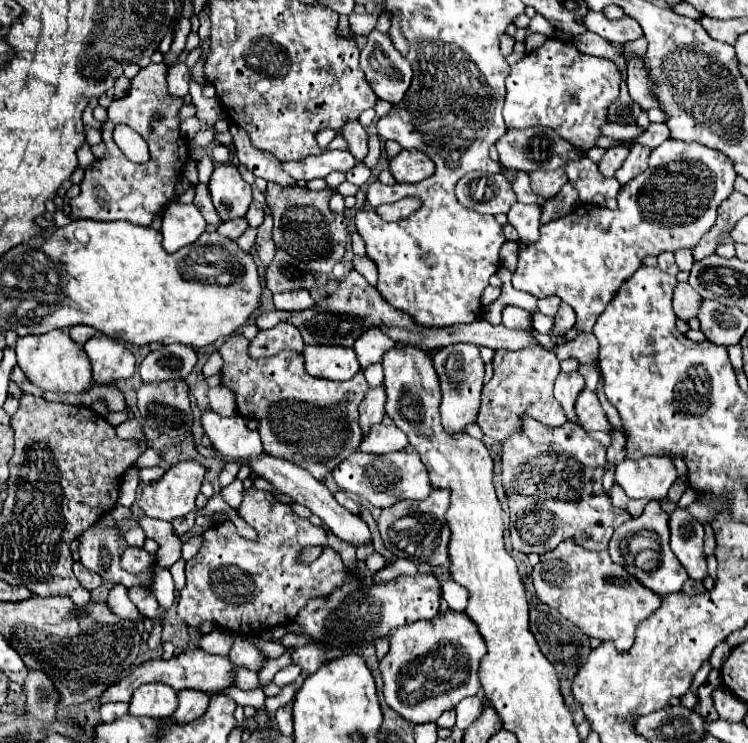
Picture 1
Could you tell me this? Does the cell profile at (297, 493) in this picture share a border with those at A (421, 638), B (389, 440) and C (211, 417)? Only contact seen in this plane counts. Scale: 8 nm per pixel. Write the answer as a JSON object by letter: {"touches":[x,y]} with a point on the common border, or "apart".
{"A":"apart","B":"apart","C":{"touches":[253,457]}}

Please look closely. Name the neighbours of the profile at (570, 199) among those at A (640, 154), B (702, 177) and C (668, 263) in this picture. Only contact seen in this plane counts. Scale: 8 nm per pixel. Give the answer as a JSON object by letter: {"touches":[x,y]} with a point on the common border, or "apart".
{"A":"apart","B":{"touches":[561,217]},"C":"apart"}

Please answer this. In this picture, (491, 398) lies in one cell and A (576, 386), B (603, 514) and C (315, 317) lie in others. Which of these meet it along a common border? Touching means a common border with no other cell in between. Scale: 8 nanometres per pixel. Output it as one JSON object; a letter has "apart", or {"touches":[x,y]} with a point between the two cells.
{"A":{"touches":[556,398]},"B":{"touches":[533,419]},"C":{"touches":[515,349]}}

